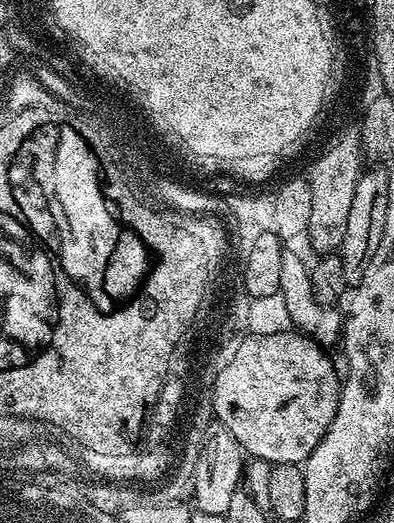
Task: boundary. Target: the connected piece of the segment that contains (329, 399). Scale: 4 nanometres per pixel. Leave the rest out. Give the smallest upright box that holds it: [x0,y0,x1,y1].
[213,333,342,466]

